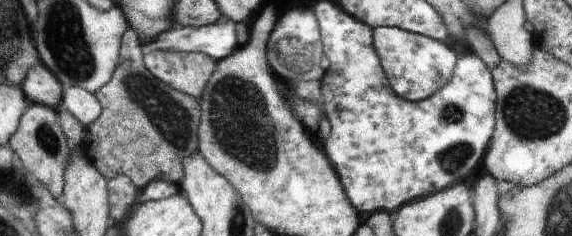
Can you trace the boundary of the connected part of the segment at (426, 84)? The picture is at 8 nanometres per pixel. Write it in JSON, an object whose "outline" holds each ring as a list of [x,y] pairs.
{"outline":[[[395,26],[374,27],[373,34],[374,46],[377,48],[391,87],[405,99],[413,99],[416,102],[429,98],[453,77],[457,55],[446,42]]]}

